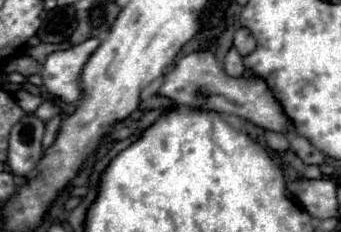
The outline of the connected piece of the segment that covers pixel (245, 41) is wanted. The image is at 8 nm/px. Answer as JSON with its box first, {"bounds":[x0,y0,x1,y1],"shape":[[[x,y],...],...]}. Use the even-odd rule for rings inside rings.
{"bounds":[234,28,256,56],"shape":[[[238,28],[236,34],[234,34],[234,48],[240,52],[240,56],[250,54],[254,50],[254,46],[256,46],[256,40],[250,34],[250,30],[248,28]]]}

